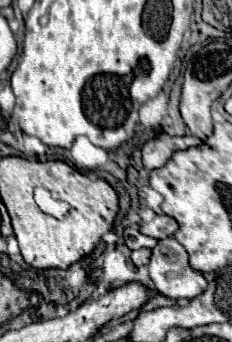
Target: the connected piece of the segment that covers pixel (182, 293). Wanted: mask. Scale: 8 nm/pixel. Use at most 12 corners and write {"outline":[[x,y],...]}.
{"outline":[[174,237],[158,241],[148,269],[170,299],[208,285]]}

